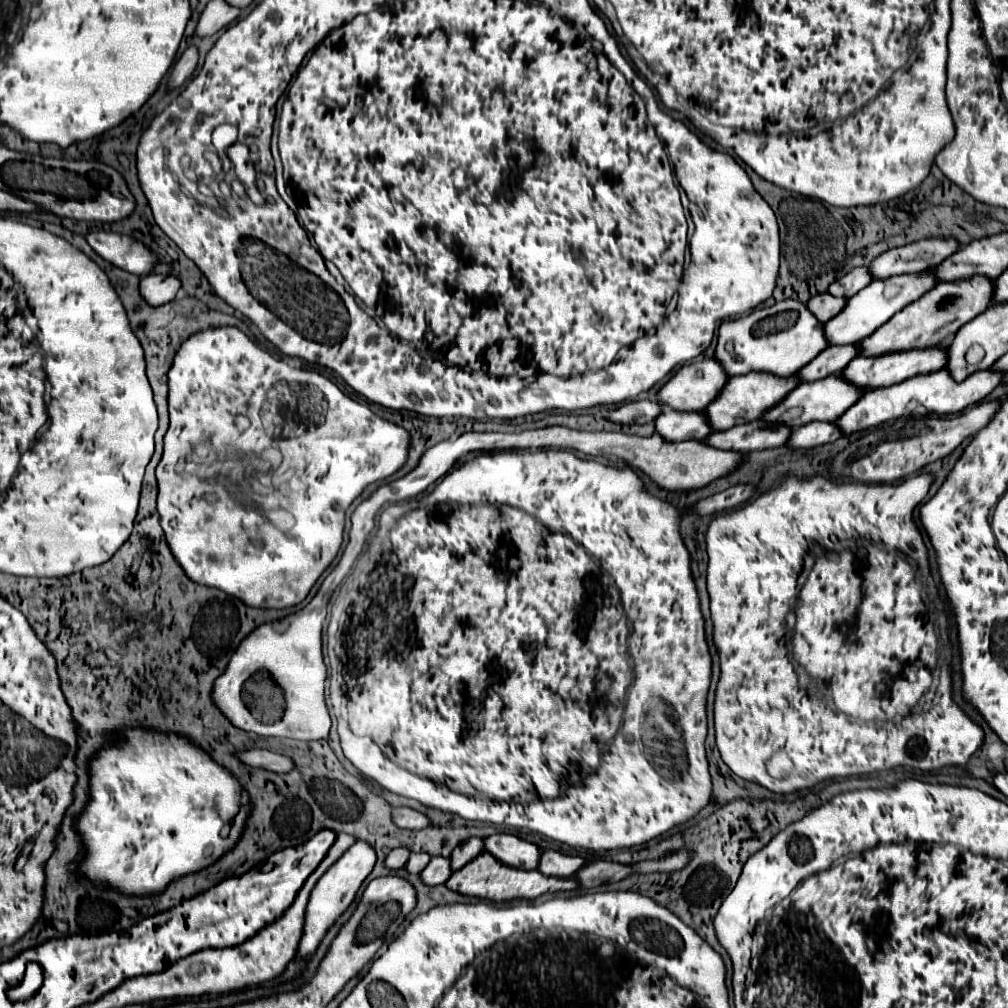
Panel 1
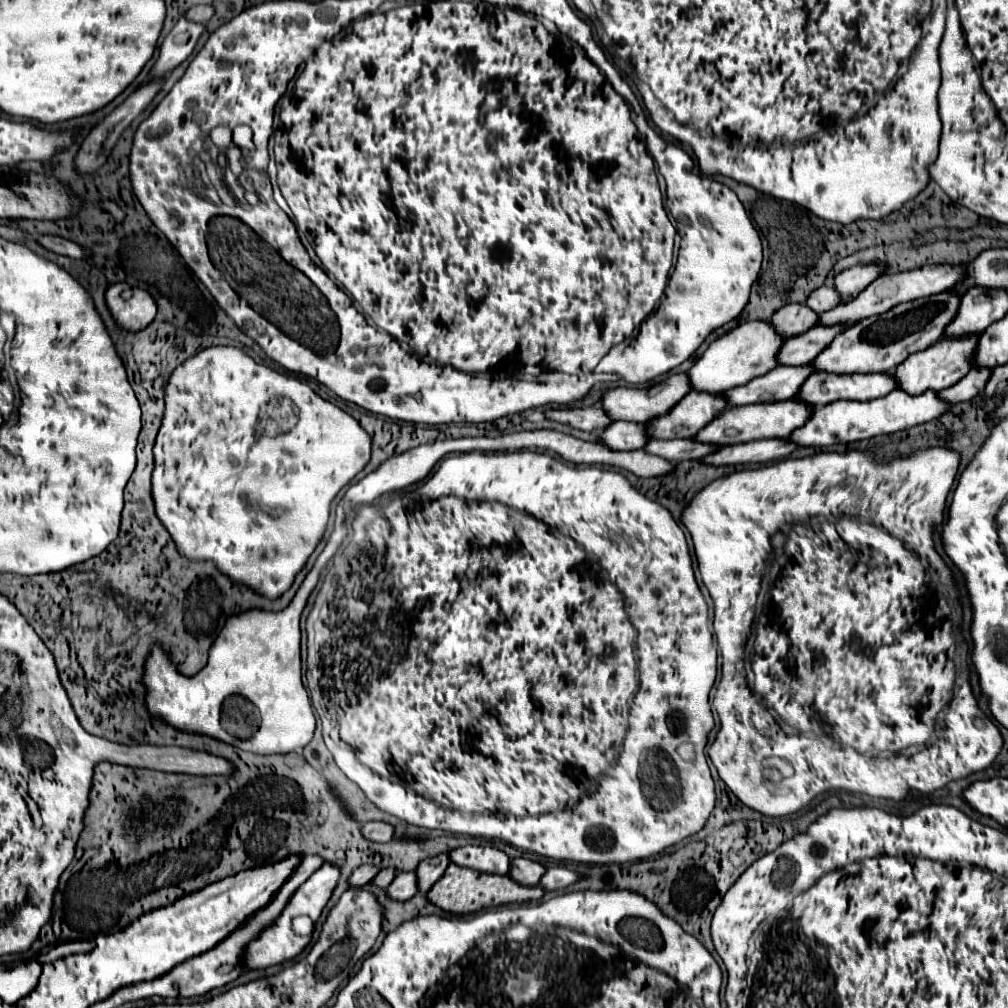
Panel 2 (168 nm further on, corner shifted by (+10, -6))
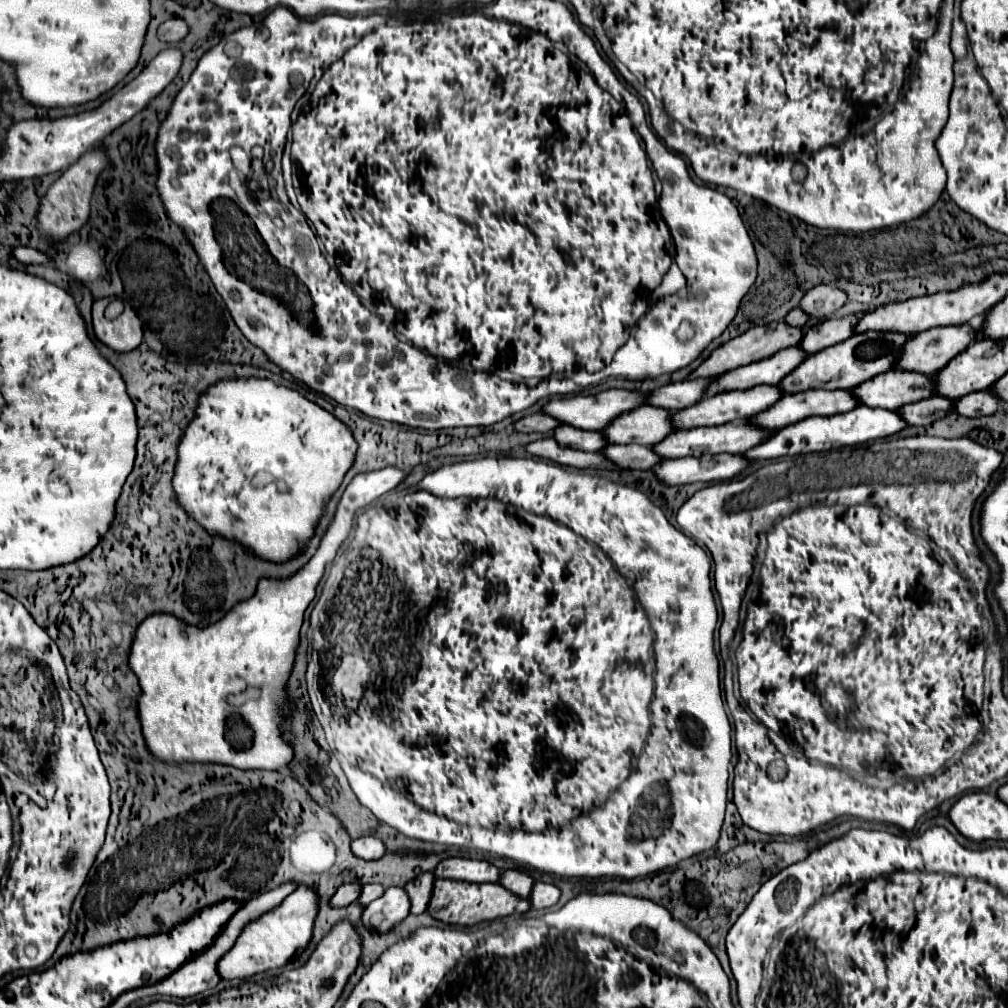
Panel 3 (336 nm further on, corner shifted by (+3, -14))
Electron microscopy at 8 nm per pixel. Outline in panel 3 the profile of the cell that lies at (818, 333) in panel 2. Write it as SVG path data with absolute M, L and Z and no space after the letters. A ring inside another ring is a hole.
M798 345L788 347L768 359L760 359L758 363L750 363L748 367L738 367L736 371L728 371L720 375L706 395L714 395L718 391L730 391L730 389L756 387L760 383L780 383L804 359L806 359L806 351L802 351L802 347Z

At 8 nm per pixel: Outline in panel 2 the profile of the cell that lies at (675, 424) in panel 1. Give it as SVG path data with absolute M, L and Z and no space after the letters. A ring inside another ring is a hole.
M615 421L599 433L599 441L605 443L605 447L609 449L631 451L631 449L641 449L649 439L643 423Z

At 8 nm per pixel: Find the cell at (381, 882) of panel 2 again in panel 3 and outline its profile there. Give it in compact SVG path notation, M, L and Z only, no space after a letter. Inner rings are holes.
M378 883L364 885L362 895L360 895L360 903L362 903L362 905L368 905L368 903L372 903L374 899L378 899L382 893L384 893L384 887L382 887L382 885L378 885Z

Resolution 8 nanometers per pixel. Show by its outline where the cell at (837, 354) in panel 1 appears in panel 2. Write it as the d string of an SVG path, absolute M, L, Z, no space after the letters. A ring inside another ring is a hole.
M809 365L801 367L775 367L759 379L751 379L745 387L733 387L733 391L723 391L729 407L741 407L751 403L773 403L793 399L803 385L803 381L813 373Z

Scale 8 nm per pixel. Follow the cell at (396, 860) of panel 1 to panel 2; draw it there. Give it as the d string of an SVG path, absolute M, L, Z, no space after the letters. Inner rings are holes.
M365 865L365 867L359 867L351 873L349 877L349 887L363 887L369 883L369 879L373 879L377 875L379 867L373 867L373 865Z

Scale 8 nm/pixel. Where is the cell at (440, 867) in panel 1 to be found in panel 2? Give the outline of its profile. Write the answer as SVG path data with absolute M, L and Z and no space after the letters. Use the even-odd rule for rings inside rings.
M397 873L393 883L385 889L389 899L397 899L397 901L407 901L417 893L417 879L415 873Z

